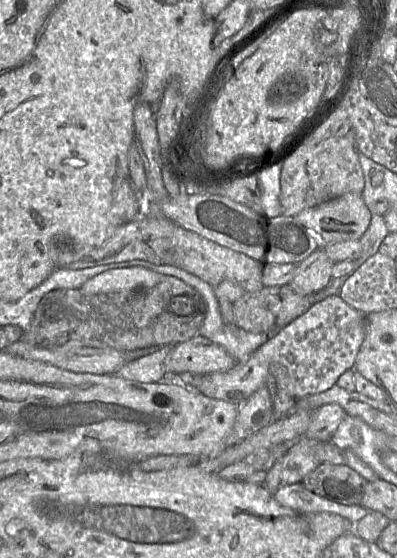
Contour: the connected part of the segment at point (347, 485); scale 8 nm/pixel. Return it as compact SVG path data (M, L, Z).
M323 463L309 472L301 483L323 498L352 505L360 503L368 481L347 465Z

